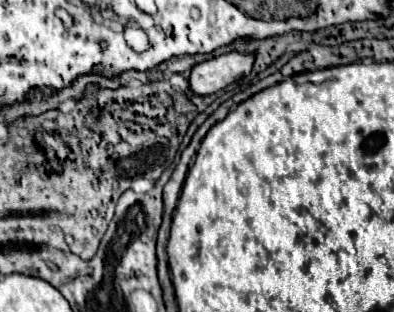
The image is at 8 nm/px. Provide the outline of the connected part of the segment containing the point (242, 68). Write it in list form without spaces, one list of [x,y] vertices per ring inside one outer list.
[[[227,52],[221,56],[215,56],[211,60],[205,60],[197,64],[191,72],[189,84],[195,94],[207,96],[213,94],[227,84],[233,84],[247,76],[253,68],[255,56],[253,54],[241,54],[241,52]]]

